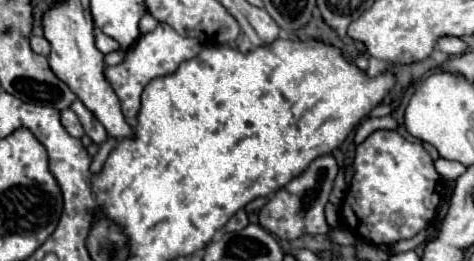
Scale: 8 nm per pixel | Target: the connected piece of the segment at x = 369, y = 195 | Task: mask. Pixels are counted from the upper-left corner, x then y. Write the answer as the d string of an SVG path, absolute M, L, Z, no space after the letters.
M377 130L357 146L353 178L341 204L341 220L353 236L367 236L369 244L393 244L413 238L435 220L443 180L421 142L409 142L395 130Z

